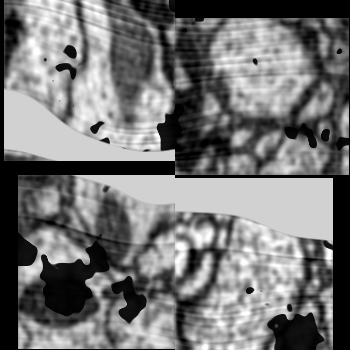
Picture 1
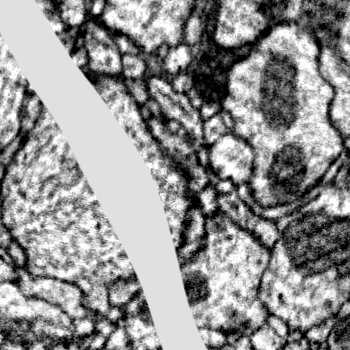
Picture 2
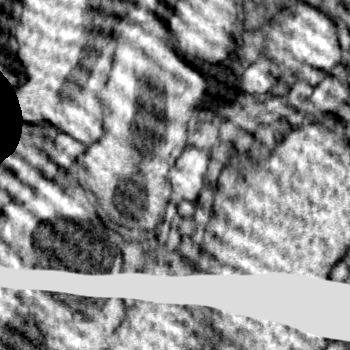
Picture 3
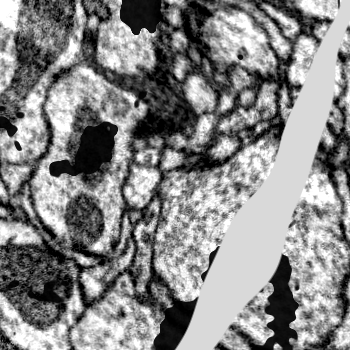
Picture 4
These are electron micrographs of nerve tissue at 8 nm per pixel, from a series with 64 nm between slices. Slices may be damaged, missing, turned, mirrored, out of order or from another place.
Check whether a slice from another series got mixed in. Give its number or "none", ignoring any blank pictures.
none

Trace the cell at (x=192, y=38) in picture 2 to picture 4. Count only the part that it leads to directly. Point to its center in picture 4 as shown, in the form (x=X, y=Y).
(x=182, y=39)

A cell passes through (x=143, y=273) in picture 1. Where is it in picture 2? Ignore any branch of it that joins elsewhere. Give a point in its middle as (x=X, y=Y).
(x=230, y=156)

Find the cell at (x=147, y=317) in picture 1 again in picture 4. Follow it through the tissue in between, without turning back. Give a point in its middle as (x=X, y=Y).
(x=133, y=338)

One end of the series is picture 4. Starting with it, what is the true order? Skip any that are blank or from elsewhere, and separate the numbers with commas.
4, 3, 2, 1

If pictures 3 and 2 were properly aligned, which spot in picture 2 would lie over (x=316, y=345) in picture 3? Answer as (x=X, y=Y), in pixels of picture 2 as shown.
(x=35, y=270)

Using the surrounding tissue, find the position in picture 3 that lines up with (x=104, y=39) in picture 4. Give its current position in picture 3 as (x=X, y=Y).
(x=181, y=18)

